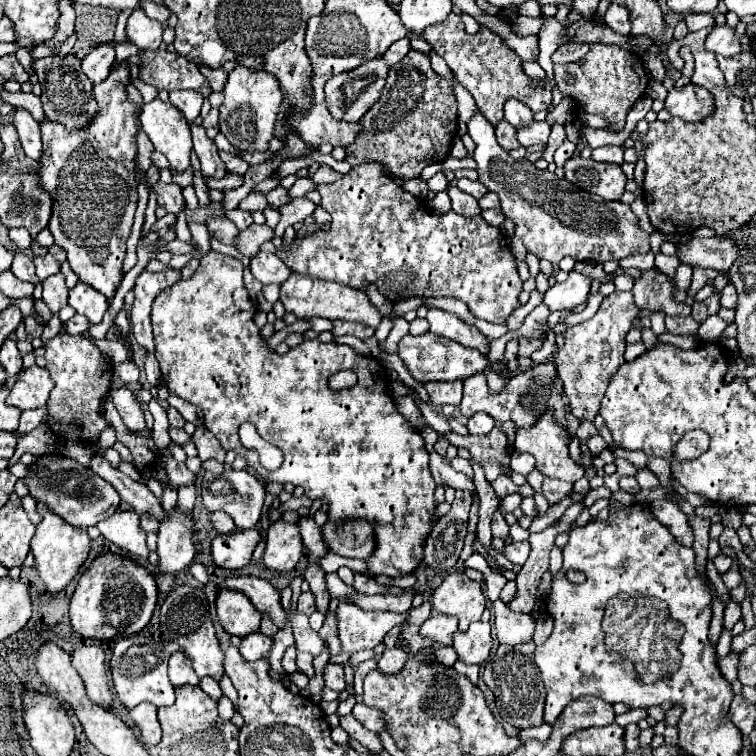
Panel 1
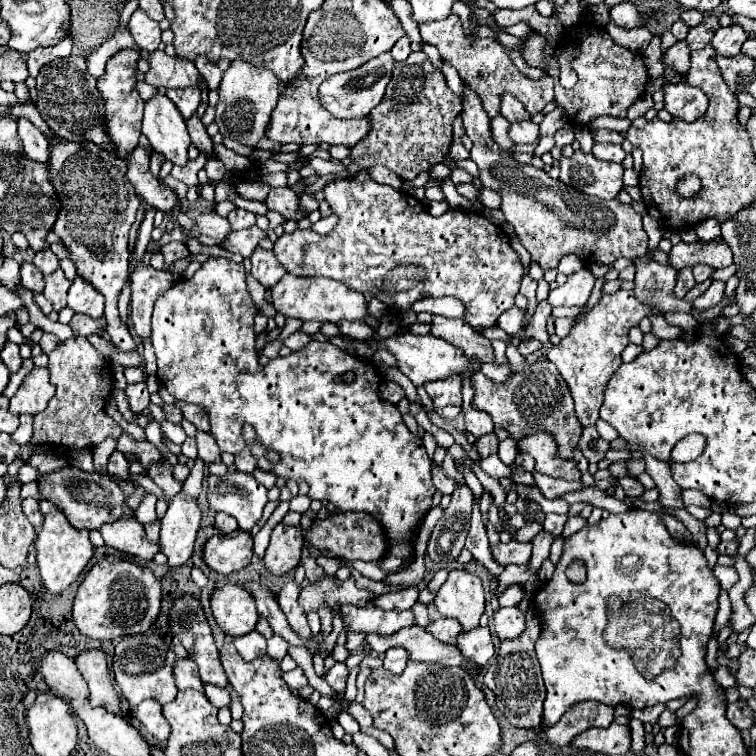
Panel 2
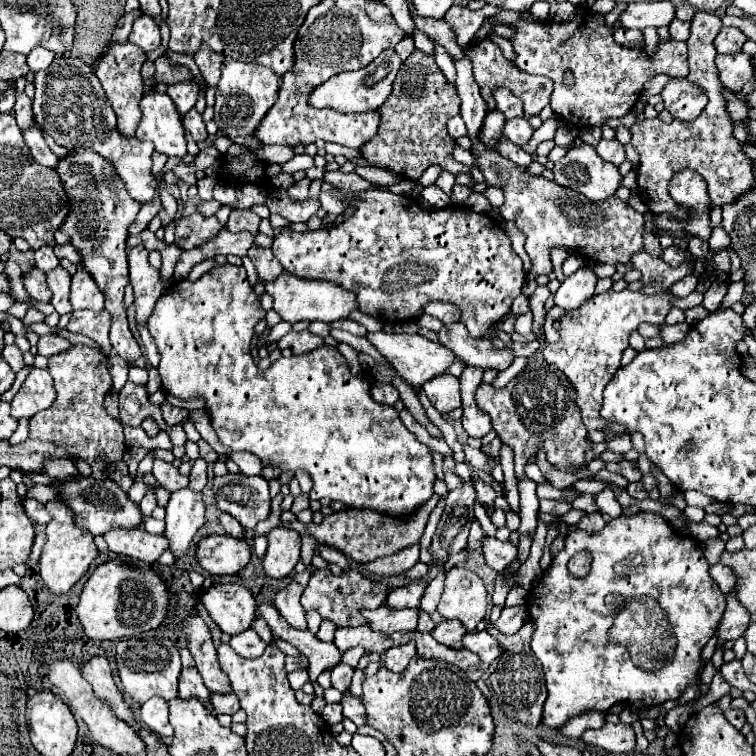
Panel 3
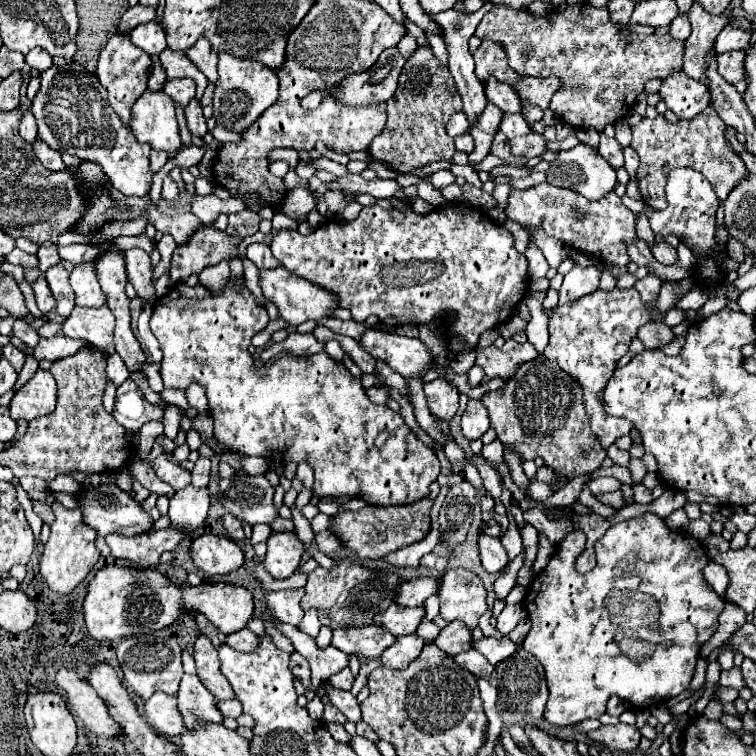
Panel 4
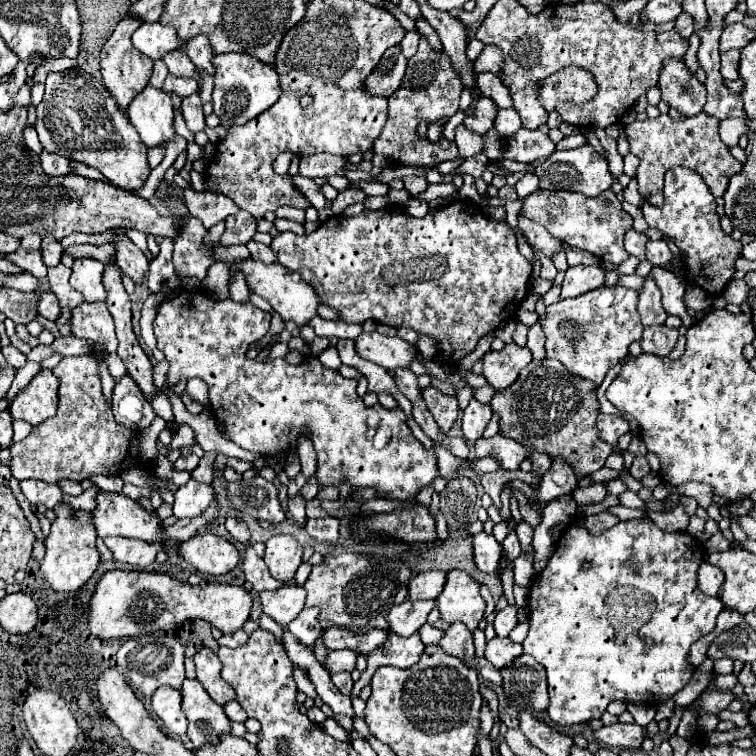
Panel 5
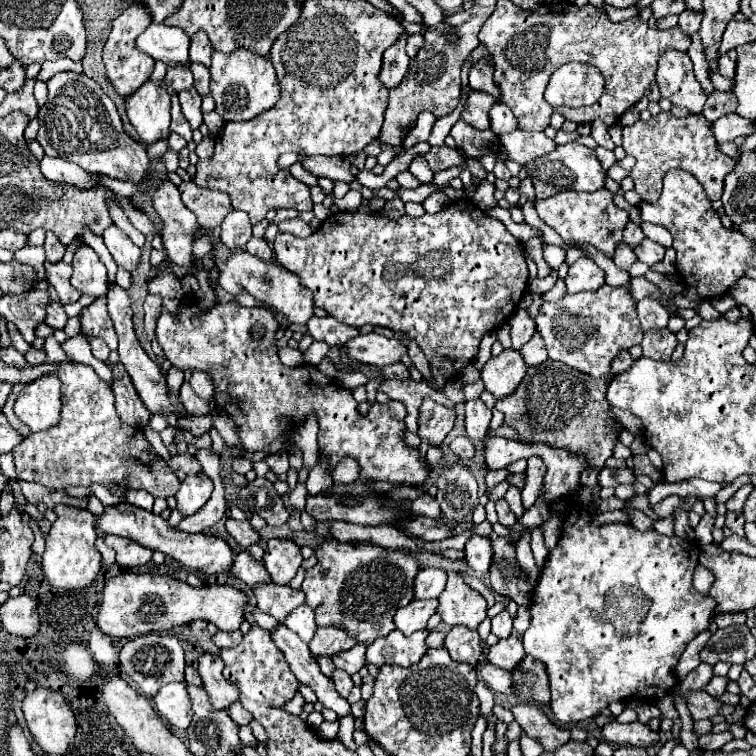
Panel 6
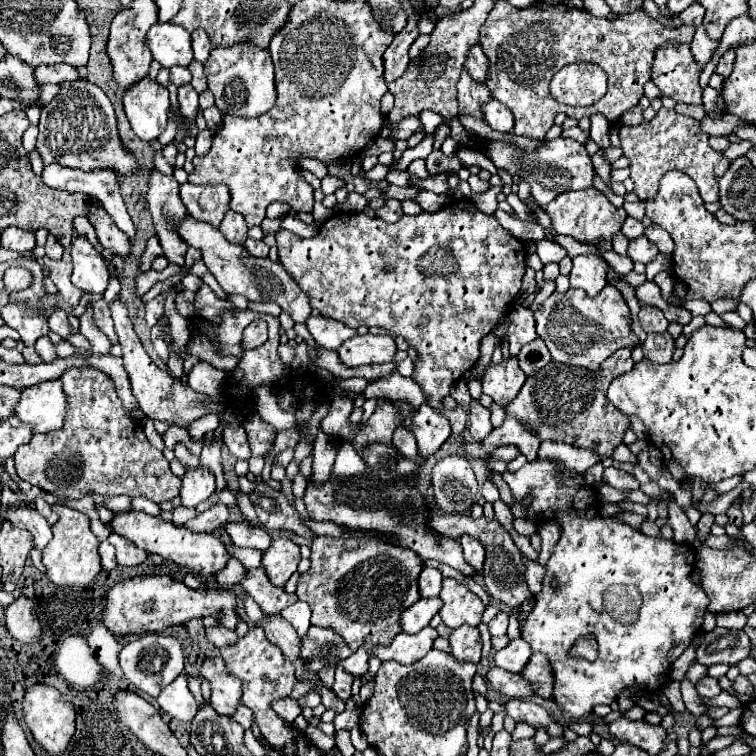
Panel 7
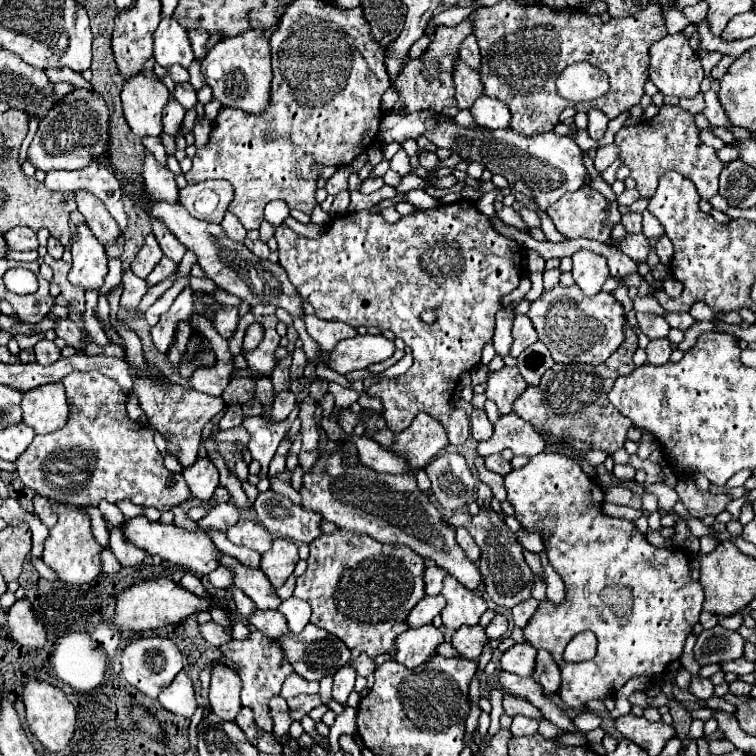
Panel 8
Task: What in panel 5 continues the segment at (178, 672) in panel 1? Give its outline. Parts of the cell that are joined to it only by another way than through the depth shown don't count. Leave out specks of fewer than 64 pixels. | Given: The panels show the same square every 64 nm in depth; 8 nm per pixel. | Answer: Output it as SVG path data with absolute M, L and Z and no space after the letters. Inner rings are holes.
M184 680L182 684L182 708L188 716L188 738L192 742L192 750L218 742L224 734L230 734L230 720L224 714L224 708L212 704L212 698L204 688L200 688L198 680Z

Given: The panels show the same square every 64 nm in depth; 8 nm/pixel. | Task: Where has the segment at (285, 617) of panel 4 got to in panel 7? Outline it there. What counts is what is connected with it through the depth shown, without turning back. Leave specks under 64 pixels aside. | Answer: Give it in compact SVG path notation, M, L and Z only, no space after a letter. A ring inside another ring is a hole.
M264 568L246 570L246 578L240 580L240 586L252 596L264 614L280 614L284 606L292 604L292 600L298 600L296 594L286 594L282 588L276 588L268 580Z

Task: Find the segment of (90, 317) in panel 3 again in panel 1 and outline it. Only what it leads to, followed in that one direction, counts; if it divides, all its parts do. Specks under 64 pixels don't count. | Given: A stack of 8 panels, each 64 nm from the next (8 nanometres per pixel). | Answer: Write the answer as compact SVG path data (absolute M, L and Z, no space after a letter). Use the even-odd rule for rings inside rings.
M74 314L74 316L68 320L66 328L68 328L70 334L86 334L88 328L90 328L90 320L84 318L84 316L80 316L80 314Z

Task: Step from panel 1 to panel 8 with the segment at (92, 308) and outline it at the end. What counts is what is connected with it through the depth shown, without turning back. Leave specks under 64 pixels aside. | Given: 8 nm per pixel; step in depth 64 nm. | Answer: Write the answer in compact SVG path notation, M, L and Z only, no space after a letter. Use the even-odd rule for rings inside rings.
M78 224L76 234L72 238L72 270L68 280L72 284L80 284L88 288L100 288L104 284L104 276L108 272L108 258L104 244L92 234L88 224Z

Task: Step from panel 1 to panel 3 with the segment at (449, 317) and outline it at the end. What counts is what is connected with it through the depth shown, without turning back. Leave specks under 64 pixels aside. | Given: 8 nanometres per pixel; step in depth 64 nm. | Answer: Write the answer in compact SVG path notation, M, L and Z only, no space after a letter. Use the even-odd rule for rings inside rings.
M458 322L444 324L442 330L438 332L438 338L446 348L450 348L456 356L466 360L470 366L478 366L482 370L495 369L499 372L508 368L516 356L530 358L540 348L540 344L536 340L532 340L532 342L524 342L524 344L510 342L503 349L498 350L489 339L472 340L472 336L468 336L468 330L464 328L464 324L458 324Z

